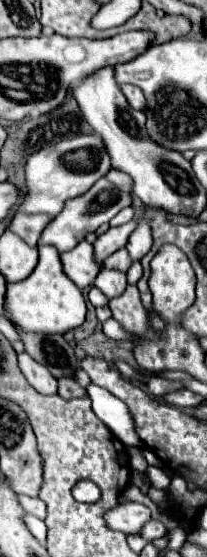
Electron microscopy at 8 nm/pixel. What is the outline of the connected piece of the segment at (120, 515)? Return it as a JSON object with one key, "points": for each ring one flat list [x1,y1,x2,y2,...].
{"points":[[121,504,105,514,109,528,119,532,139,532,145,522,151,520,151,510,143,504]]}

